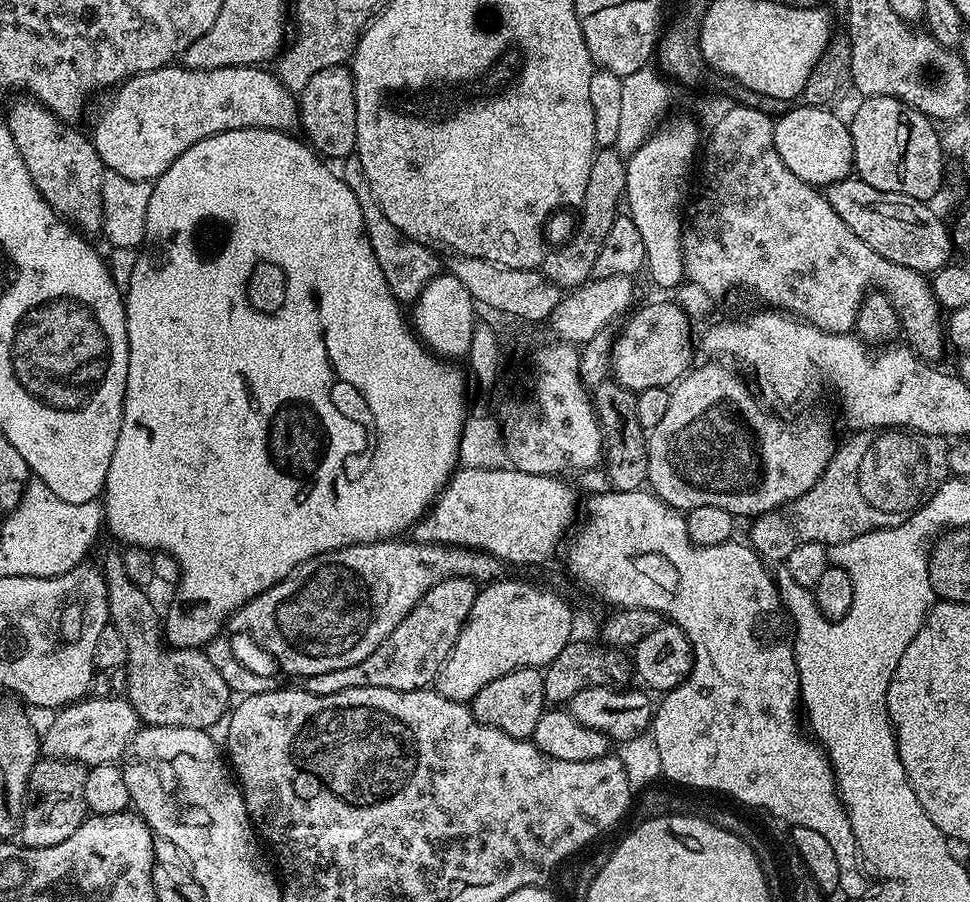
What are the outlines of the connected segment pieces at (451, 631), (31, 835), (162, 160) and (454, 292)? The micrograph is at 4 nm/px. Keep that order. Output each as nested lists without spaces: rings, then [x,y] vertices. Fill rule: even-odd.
[[[464,576],[438,582],[438,586],[431,588],[420,599],[418,606],[414,606],[414,610],[410,610],[410,614],[406,614],[398,626],[394,626],[390,638],[386,638],[386,642],[382,642],[374,654],[366,654],[366,658],[354,666],[342,666],[342,670],[303,677],[304,691],[325,696],[355,688],[385,688],[399,692],[428,688],[442,670],[454,642],[458,642],[458,634],[462,634],[464,623],[476,601],[477,591],[477,581]]]
[[[37,760],[34,770],[30,770],[28,801],[24,803],[24,813],[18,833],[19,843],[26,848],[49,848],[66,842],[74,830],[89,815],[86,806],[86,774],[88,768],[74,760]]]
[[[243,64],[214,70],[169,66],[132,76],[109,96],[112,97],[101,110],[90,139],[105,169],[131,180],[154,182],[187,148],[202,142],[207,136],[243,128],[273,128],[276,132],[291,133],[292,127],[295,129],[300,122],[297,97],[279,76],[264,66]]]
[[[441,274],[431,280],[422,290],[422,294],[410,308],[410,324],[425,348],[436,353],[441,358],[467,357],[474,330],[478,323],[478,305],[473,300],[470,290],[458,282],[451,274]]]

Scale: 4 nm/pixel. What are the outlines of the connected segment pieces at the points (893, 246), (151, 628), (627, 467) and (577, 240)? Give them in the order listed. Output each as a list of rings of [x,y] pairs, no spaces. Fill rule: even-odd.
[[[849,178],[828,185],[826,195],[834,214],[882,258],[915,272],[931,274],[944,268],[953,259],[952,238],[938,213],[925,201],[915,200],[906,194],[890,194],[874,190],[864,180]]]
[[[119,551],[105,554],[102,571],[108,595],[108,618],[126,644],[126,698],[141,721],[154,728],[212,730],[220,719],[220,723],[225,719],[234,700],[234,693],[228,688],[226,680],[218,674],[204,650],[196,646],[169,646],[166,643],[161,613],[156,613],[151,598],[147,596],[149,593],[130,582],[124,557]]]
[[[609,378],[591,389],[590,395],[604,439],[602,467],[605,474],[615,491],[641,491],[648,484],[648,438],[646,429],[638,422],[636,393],[622,386],[616,379]]]
[[[597,147],[596,155],[590,162],[590,178],[586,182],[586,194],[578,205],[580,212],[580,225],[576,233],[565,242],[561,248],[547,253],[542,265],[546,279],[554,282],[561,290],[579,288],[589,283],[594,262],[598,258],[598,250],[602,250],[602,242],[606,242],[606,234],[610,234],[610,226],[614,226],[618,209],[624,200],[624,187],[626,186],[626,160],[615,147]]]

